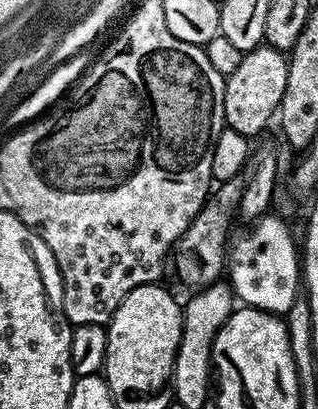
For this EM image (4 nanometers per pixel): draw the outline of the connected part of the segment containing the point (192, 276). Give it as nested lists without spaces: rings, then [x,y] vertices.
[[[241,176],[220,183],[205,199],[205,207],[197,213],[187,232],[183,232],[183,236],[173,247],[171,270],[177,273],[177,278],[183,285],[190,286],[190,291],[202,290],[222,277],[227,266],[227,243],[231,238],[229,228],[233,224],[233,214],[235,218],[241,205],[244,187],[245,178]]]

